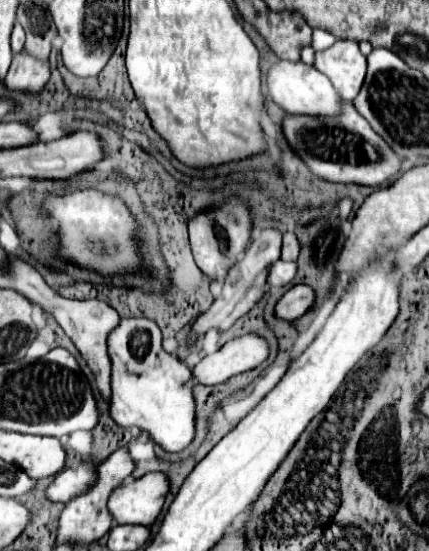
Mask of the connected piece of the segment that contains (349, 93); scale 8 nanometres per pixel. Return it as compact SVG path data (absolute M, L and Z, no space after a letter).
M337 38L335 44L323 52L315 52L313 66L323 72L343 100L353 100L363 84L367 62L353 40Z

